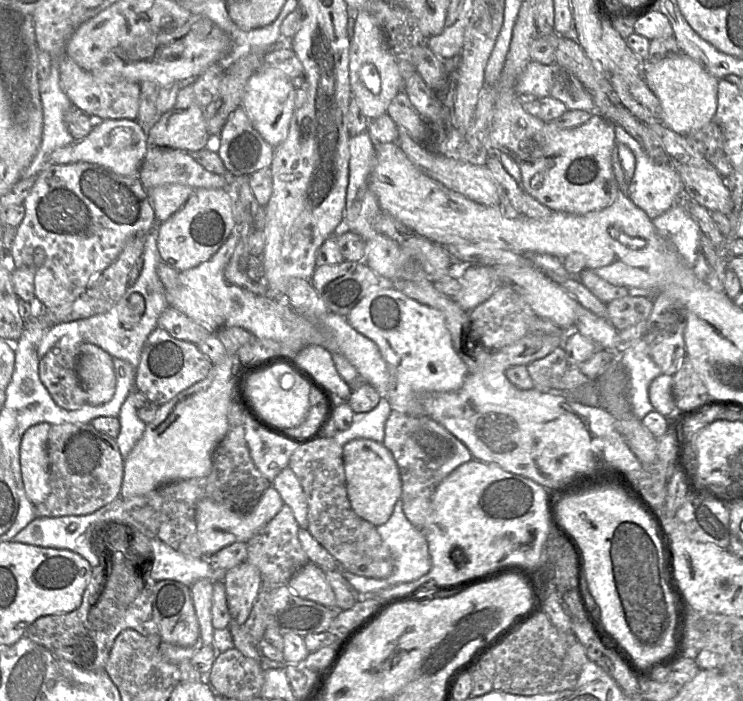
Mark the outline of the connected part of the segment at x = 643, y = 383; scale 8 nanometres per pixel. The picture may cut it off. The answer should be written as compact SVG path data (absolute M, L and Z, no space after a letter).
M640 339L633 346L618 353L619 363L628 376L628 394L634 416L642 420L653 411L649 401L649 385L661 369L648 354L648 347L644 339Z

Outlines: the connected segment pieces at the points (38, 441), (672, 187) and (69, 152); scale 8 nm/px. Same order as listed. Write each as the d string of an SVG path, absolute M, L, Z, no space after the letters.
M39 423L29 427L20 444L20 468L25 493L36 506L49 493L48 433L52 425Z
M614 126L617 144L626 145L635 156L635 170L632 180L628 184L627 196L632 203L644 211L647 216L654 220L669 208L679 202L684 196L684 186L681 177L674 164L655 163L642 149L640 144L622 127Z
M94 120L94 126L86 137L54 150L49 156L48 165L88 162L100 165L122 176L137 177L148 147L146 131L137 120Z

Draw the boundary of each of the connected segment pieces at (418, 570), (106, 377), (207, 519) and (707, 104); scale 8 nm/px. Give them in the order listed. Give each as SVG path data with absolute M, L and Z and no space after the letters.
M398 500L394 506L389 520L376 526L384 545L388 548L394 562L394 570L387 578L367 578L344 571L343 575L358 593L369 593L388 588L390 586L412 582L427 574L431 569L431 558L428 551L427 540L421 530L414 527L406 518L403 510L403 501Z
M91 343L80 344L77 375L86 394L86 404L100 406L112 399L116 377L113 357L105 350Z
M270 485L256 504L246 512L239 512L212 499L201 499L196 506L197 535L203 557L211 557L219 550L236 542L247 543L256 533L270 522L283 507L279 492Z
M679 52L657 62L644 61L644 79L660 104L660 121L675 133L688 136L713 120L717 109L717 80L698 62Z

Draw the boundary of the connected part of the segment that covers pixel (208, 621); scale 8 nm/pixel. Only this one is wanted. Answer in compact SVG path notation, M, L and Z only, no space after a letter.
M200 579L193 583L190 591L198 618L202 644L203 646L212 646L214 633L211 616L213 582L210 579Z

